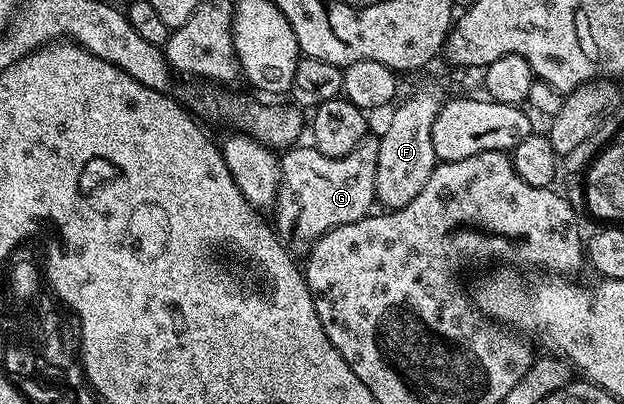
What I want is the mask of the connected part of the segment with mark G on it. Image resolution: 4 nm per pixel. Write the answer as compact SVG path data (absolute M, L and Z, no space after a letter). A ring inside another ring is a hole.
M311 145L301 146L288 148L279 159L281 176L275 227L282 236L293 235L294 241L305 249L331 229L358 223L374 210L379 159L350 159L347 155L327 157Z

